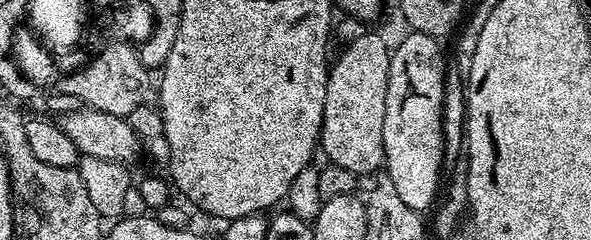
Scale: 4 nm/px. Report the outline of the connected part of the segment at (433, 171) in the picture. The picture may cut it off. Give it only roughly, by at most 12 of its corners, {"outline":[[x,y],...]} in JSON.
{"outline":[[442,44],[389,57],[383,171],[425,213],[445,163]]}

